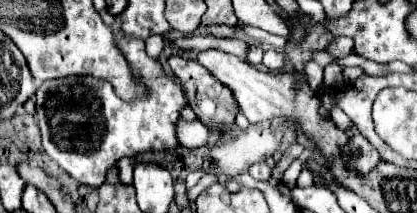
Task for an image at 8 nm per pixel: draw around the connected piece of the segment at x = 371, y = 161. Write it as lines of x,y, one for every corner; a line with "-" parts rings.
355,134
347,144
347,148
343,148
343,160
349,168
365,174
379,162
379,154
365,136

